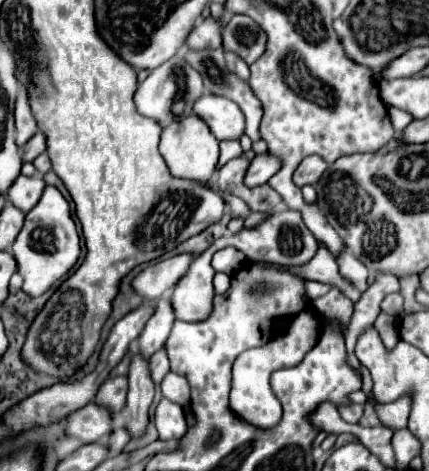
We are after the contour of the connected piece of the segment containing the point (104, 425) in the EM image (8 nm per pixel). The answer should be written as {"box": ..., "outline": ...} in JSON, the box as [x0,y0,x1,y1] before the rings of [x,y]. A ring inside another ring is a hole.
{"box":[66,402,112,444],"outline":[[[94,402],[72,414],[66,426],[66,434],[78,438],[82,444],[106,442],[110,432],[112,432],[112,414]]]}

